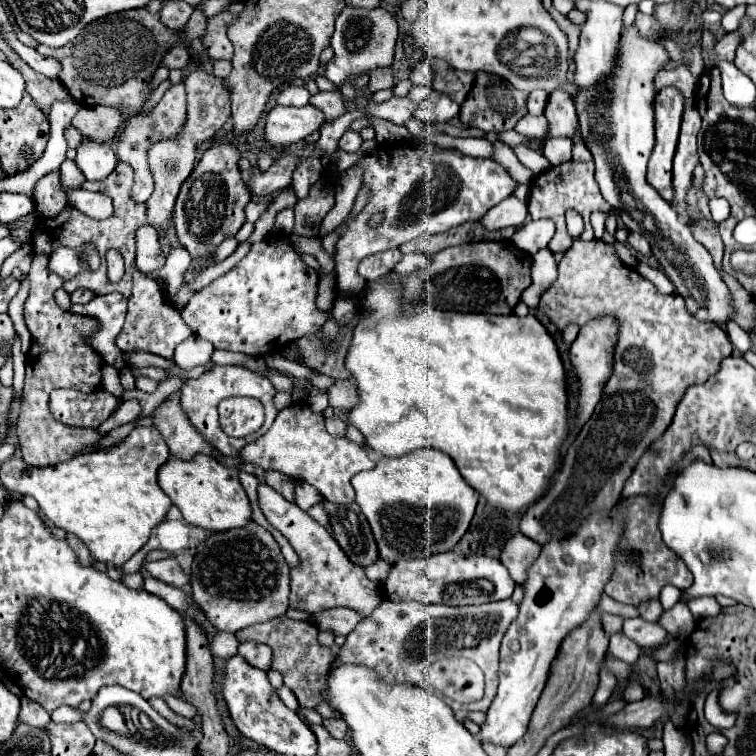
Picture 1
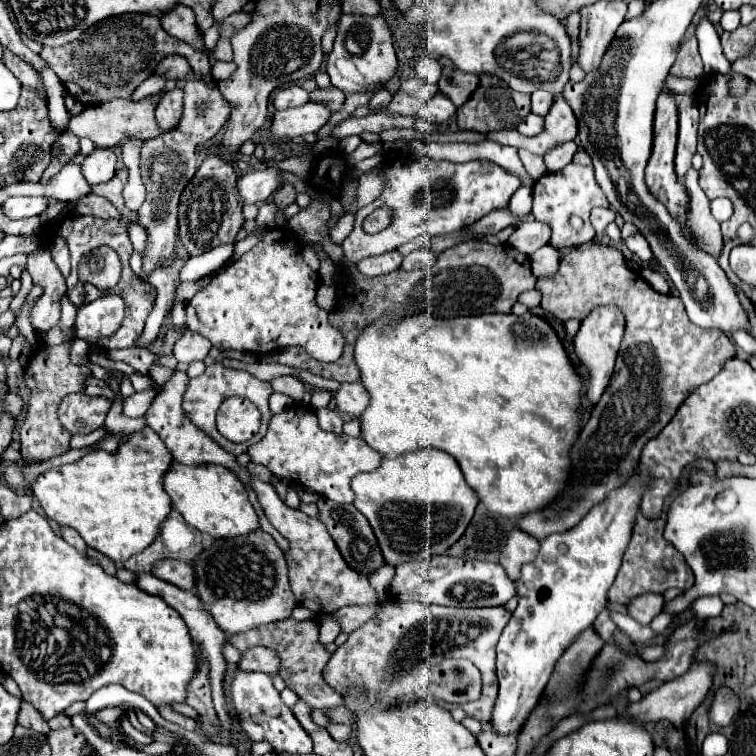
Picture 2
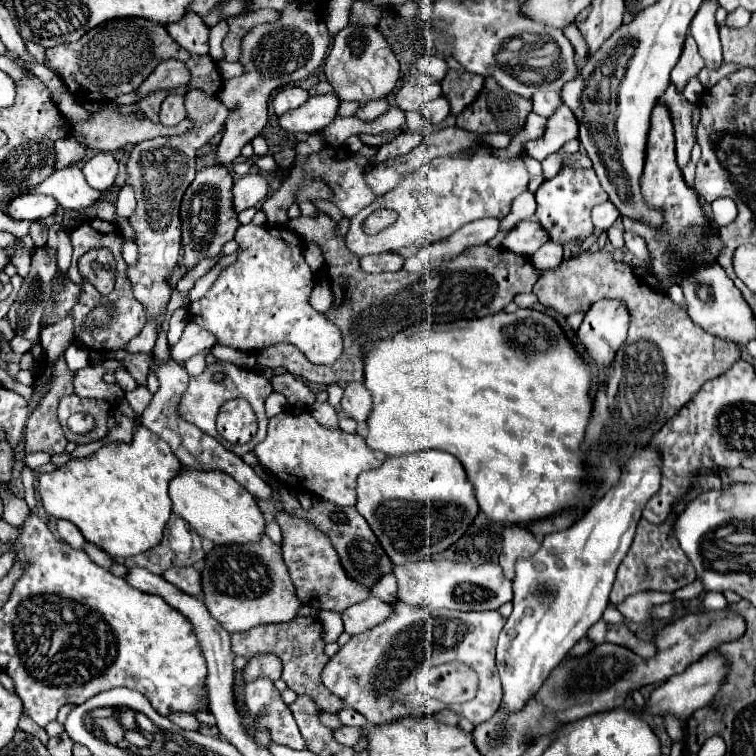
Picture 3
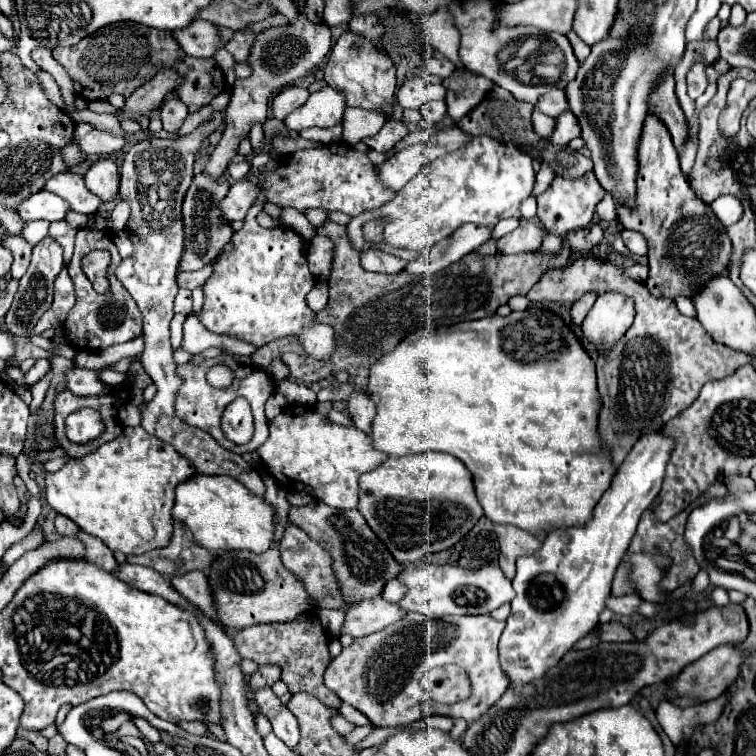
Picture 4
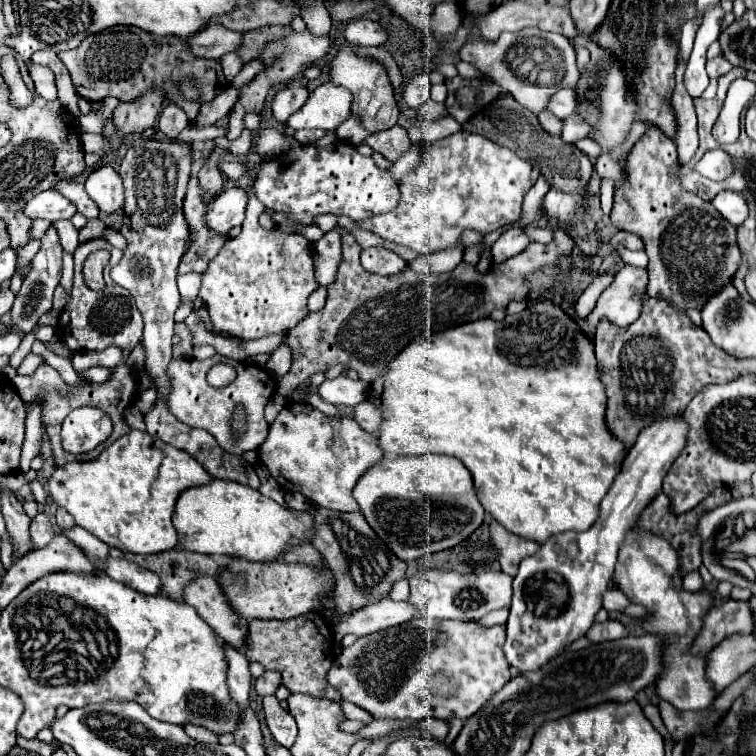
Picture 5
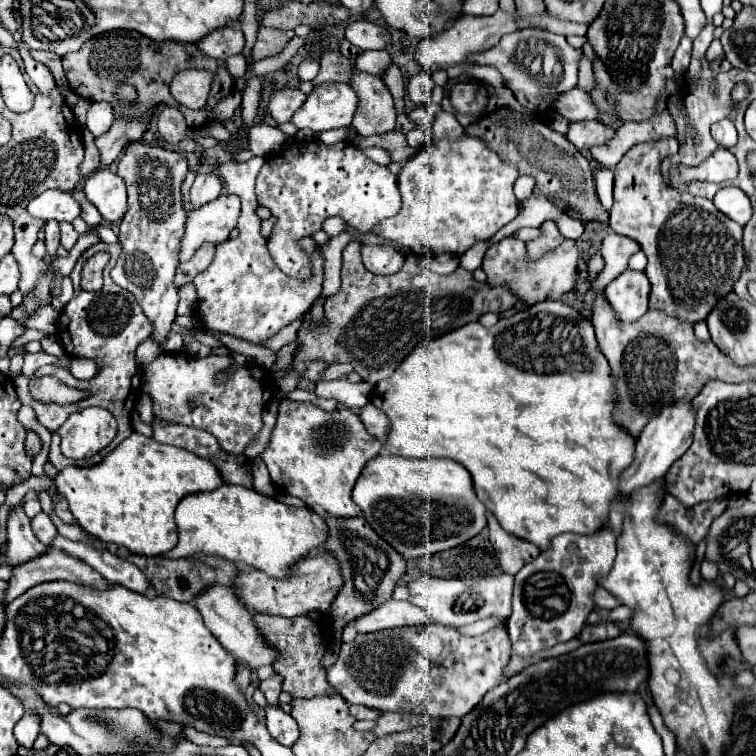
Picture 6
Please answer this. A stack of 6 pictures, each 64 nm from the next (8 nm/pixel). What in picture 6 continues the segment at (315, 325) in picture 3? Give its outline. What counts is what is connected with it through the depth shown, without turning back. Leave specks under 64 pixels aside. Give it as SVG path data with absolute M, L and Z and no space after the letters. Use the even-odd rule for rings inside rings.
M254 156L254 158L250 158L248 162L242 162L242 164L238 164L238 162L220 162L218 164L218 176L222 178L222 182L226 186L226 192L238 196L240 202L242 202L238 224L236 224L240 236L236 240L226 240L224 244L218 244L212 264L200 276L196 276L196 280L194 280L194 288L196 288L196 294L198 294L196 316L200 318L200 322L210 330L230 334L230 336L242 338L242 340L252 342L252 344L264 344L268 338L278 334L284 326L288 326L290 322L300 318L300 314L304 310L308 310L308 306L320 296L322 282L324 282L324 256L322 256L320 246L312 238L302 240L302 248L306 252L310 252L310 260L314 264L312 280L302 282L302 280L284 276L284 272L280 272L276 268L276 264L272 262L272 256L266 248L266 240L260 236L260 218L256 216L258 202L256 202L256 194L254 194L254 182L256 182L256 176L258 176L262 164L264 164L262 156Z

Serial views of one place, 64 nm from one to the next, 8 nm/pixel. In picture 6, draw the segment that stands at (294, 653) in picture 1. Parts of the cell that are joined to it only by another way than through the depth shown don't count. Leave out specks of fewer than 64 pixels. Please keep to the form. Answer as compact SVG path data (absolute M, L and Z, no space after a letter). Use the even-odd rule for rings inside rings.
M254 612L254 622L268 640L272 648L280 652L280 660L276 660L274 670L284 678L282 690L288 692L292 698L314 698L320 694L336 694L336 690L326 680L326 670L320 666L320 660L326 652L324 648L324 630L326 630L326 616L324 614L306 614L306 616L272 616Z

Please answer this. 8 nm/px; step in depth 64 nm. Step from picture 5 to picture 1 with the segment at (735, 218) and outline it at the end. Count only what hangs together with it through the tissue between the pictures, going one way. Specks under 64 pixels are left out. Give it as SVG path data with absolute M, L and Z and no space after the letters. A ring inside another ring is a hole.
M712 198L712 200L708 202L708 206L710 206L712 220L714 220L716 224L720 224L722 220L726 220L726 218L730 216L730 204L728 204L728 200L724 200L724 198Z

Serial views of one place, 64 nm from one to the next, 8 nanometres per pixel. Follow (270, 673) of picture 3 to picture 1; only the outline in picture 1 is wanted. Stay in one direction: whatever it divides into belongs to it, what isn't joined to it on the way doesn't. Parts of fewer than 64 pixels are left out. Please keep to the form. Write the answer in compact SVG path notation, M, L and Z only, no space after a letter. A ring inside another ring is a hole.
M242 642L238 648L238 654L254 668L260 670L270 670L272 666L272 650L264 644L256 644L256 642Z

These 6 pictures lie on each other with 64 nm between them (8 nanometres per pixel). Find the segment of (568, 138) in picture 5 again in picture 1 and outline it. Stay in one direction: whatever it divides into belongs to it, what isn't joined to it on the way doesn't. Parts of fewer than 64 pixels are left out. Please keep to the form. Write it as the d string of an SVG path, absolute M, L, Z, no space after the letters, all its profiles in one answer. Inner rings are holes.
M562 90L550 94L546 120L548 120L548 134L544 138L538 138L540 144L544 144L548 138L558 138L558 136L572 138L576 134L578 118L576 118L576 110L574 110L570 94ZM516 130L500 132L498 138L500 138L500 142L504 142L504 144L508 144L508 146L520 146L520 144L526 146L526 144L528 144L528 138L524 138L522 134L516 134Z

